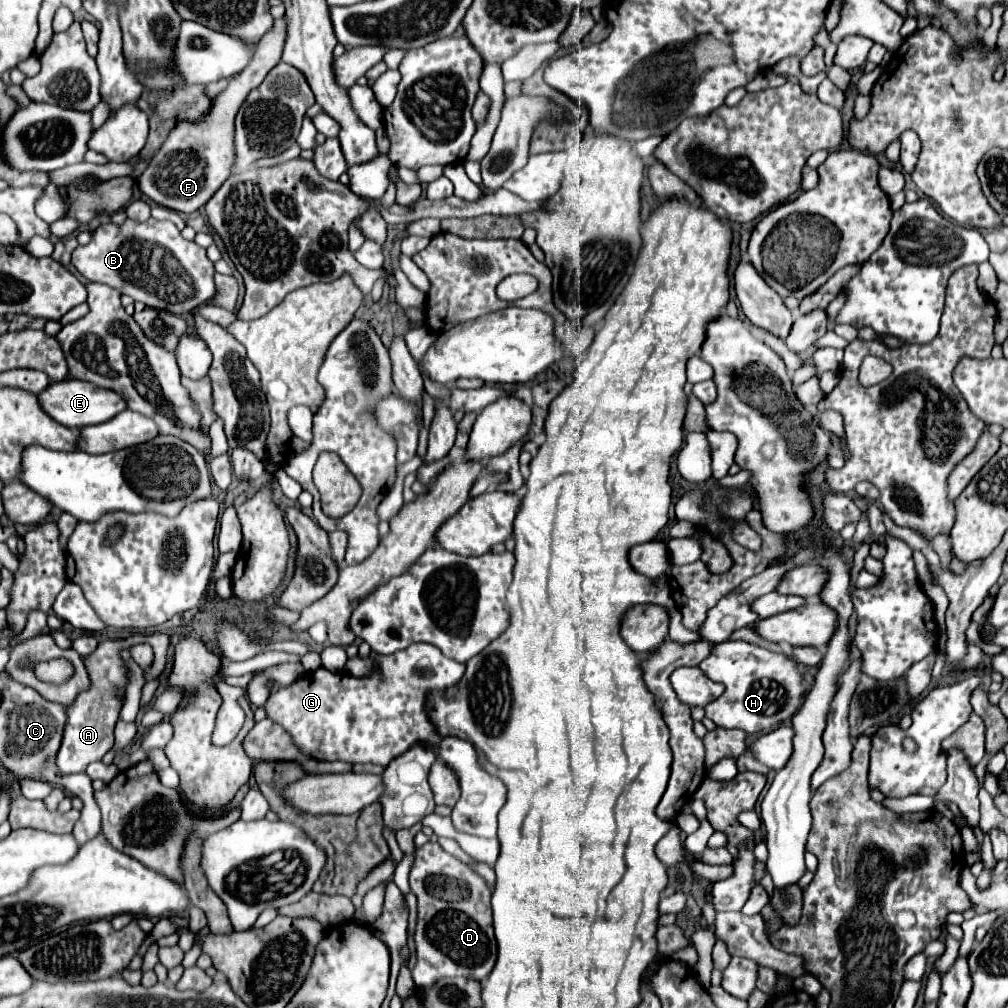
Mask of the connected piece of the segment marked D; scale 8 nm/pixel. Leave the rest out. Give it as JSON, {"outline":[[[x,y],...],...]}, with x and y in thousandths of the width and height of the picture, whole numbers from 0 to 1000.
{"outline":[[[426,835],[412,843],[406,877],[416,897],[412,923],[414,956],[408,964],[414,980],[428,978],[436,970],[447,968],[461,968],[469,972],[483,970],[493,952],[493,935],[489,929],[485,897],[487,885],[483,883],[481,873],[463,857],[443,847],[436,837]]]}

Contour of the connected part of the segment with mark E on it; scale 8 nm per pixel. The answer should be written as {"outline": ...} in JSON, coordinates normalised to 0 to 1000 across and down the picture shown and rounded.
{"outline":[[[61,377],[61,379],[51,379],[39,393],[39,403],[45,407],[47,413],[51,413],[55,419],[68,423],[68,425],[82,425],[90,421],[102,421],[104,417],[110,417],[116,413],[120,407],[126,405],[124,397],[110,387],[96,385],[90,379],[82,377]]]}

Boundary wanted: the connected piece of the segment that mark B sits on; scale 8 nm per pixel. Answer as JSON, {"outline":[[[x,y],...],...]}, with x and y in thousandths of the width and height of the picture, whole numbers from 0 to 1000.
{"outline":[[[124,218],[120,224],[104,220],[92,230],[86,244],[74,246],[70,262],[90,280],[102,280],[144,304],[178,313],[188,312],[213,292],[213,266],[203,254],[203,246],[195,244],[191,238],[184,238],[178,226],[166,218]]]}

